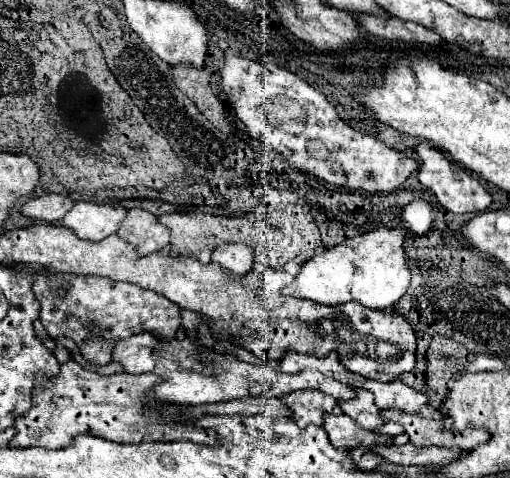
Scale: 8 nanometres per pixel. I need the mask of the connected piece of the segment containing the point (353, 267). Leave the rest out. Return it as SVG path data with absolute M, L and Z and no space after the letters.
M374 229L348 243L334 245L320 255L314 255L302 263L296 279L283 289L283 294L300 299L310 299L320 305L342 305L356 301L370 309L392 307L410 285L410 271L404 259L404 235L406 229Z

